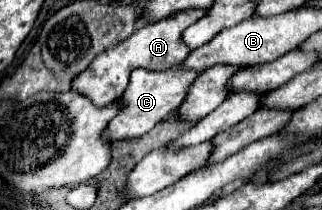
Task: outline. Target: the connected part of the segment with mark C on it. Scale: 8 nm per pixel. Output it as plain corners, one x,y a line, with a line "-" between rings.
176,65
160,73
150,73
146,69
132,71
126,93
120,99
116,99
120,113
116,113
116,117
110,119
110,125
106,125
106,133
102,133
102,141
134,139
140,137
142,133
148,133
158,121
162,121
164,117
168,117
172,111
178,109
196,75
198,75
196,71
184,71
182,65

